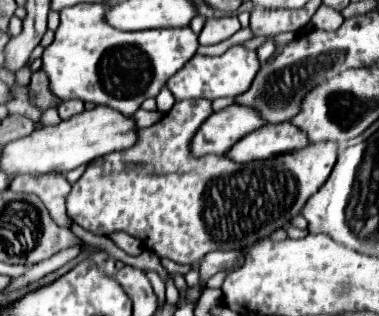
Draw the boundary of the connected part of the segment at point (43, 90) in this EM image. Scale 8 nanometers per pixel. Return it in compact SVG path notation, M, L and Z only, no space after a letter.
M44 70L32 72L30 86L28 86L28 96L30 96L30 104L40 108L40 110L56 108L62 102L60 98L56 98L56 94L52 94L52 90L48 86L48 76L44 74Z

